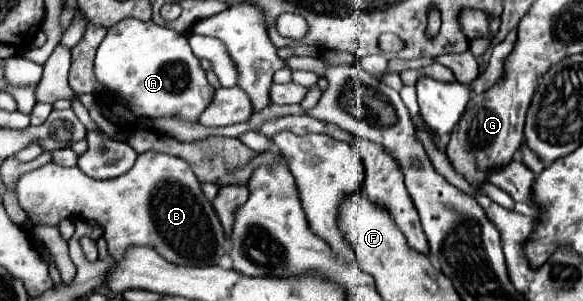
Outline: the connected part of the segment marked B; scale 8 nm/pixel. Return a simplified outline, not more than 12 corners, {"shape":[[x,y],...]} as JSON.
{"shape":[[143,152],[111,180],[45,164],[29,220],[105,228],[109,254],[217,264],[225,232],[185,160]]}

